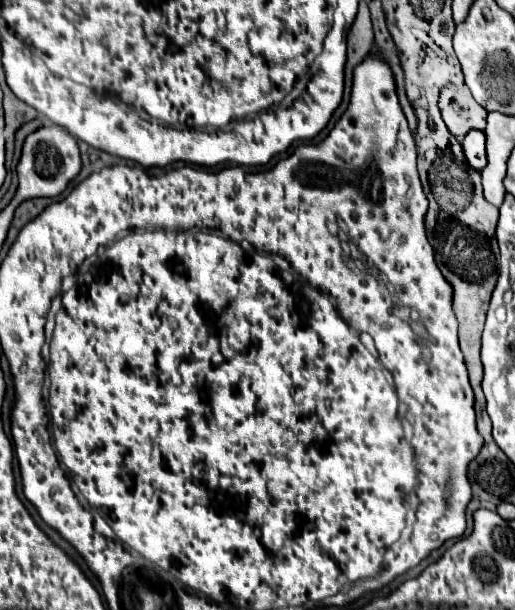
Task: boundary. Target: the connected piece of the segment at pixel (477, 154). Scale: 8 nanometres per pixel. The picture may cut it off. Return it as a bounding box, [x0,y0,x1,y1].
[461,132,487,170]

